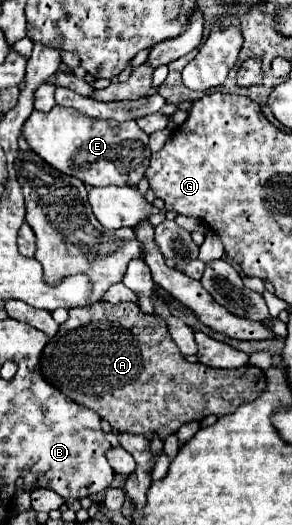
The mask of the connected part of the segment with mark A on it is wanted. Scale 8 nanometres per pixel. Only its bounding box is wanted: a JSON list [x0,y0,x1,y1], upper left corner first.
[41,302,267,440]

